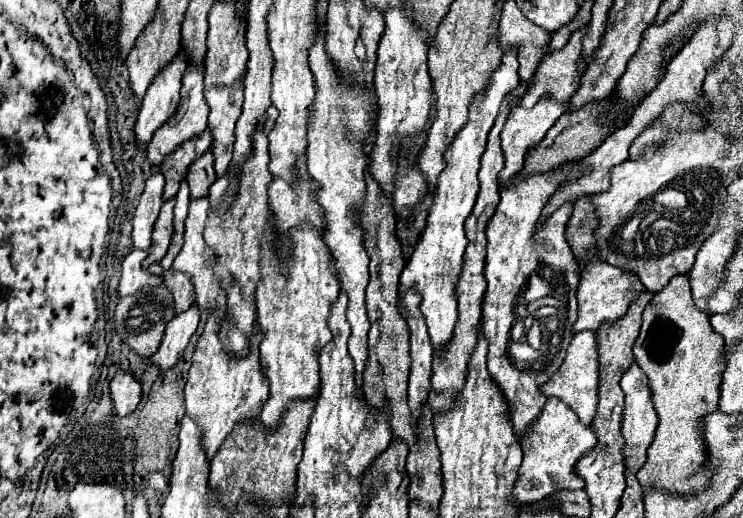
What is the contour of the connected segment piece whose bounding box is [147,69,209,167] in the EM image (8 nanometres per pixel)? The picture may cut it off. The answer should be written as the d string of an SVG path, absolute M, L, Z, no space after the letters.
M187 69L183 75L183 87L181 87L181 101L177 105L177 111L167 119L163 127L159 127L147 147L147 159L151 165L159 167L163 159L173 153L181 143L189 141L191 137L197 137L207 129L207 103L203 97L203 69Z

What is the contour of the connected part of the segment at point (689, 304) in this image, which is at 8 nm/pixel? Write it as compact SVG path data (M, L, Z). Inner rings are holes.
M689 275L671 277L643 311L643 325L633 345L633 355L639 367L643 367L643 373L647 373L651 401L659 415L659 427L647 461L637 473L645 491L651 483L671 493L697 493L707 485L711 473L703 467L705 447L699 437L699 419L705 413L717 411L719 385L725 369L723 347L725 341L711 329L709 315L693 303Z

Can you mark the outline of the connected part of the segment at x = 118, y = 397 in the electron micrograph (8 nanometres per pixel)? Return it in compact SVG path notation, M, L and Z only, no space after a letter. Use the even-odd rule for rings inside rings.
M117 371L111 379L111 399L113 399L113 413L117 417L127 417L135 411L141 401L141 385L133 379L127 371Z

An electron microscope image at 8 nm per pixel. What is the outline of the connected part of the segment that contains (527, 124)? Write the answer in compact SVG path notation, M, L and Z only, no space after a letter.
M543 97L543 101L539 101L539 105L531 109L513 109L501 131L501 149L505 157L501 179L513 177L515 171L523 167L523 153L527 153L531 145L539 143L563 113L565 105L559 105L559 101L551 101L551 97Z

